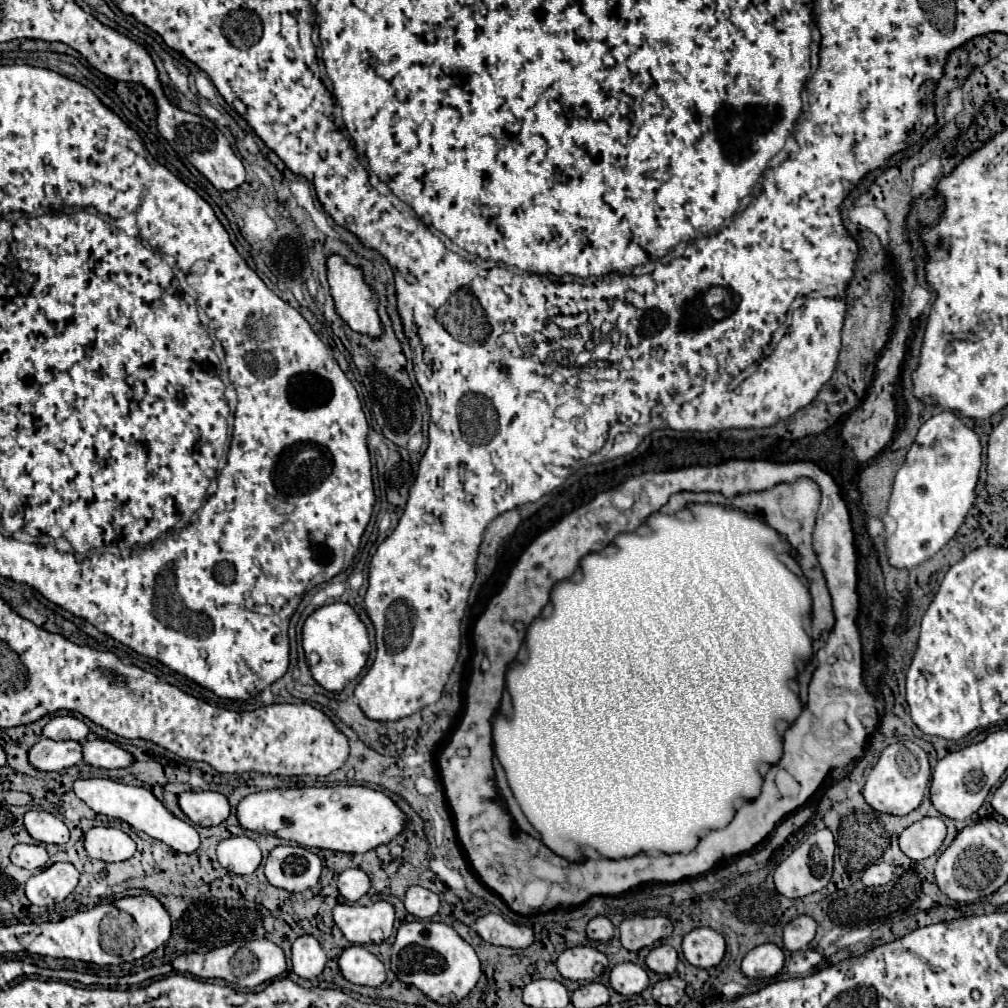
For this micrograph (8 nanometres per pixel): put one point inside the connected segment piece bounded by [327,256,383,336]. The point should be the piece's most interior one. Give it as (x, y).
(356, 303)

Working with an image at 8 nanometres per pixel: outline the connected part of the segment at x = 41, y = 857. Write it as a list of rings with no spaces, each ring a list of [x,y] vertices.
[[[17,844],[11,852],[11,862],[27,870],[41,870],[49,860],[47,850],[41,844]]]

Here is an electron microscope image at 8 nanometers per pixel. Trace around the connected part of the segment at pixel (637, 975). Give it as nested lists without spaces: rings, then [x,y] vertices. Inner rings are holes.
[[[623,962],[623,964],[617,964],[613,970],[611,970],[611,976],[609,976],[609,984],[615,992],[619,994],[639,994],[647,988],[649,980],[647,980],[647,974],[641,966],[637,964],[631,964],[631,962]]]

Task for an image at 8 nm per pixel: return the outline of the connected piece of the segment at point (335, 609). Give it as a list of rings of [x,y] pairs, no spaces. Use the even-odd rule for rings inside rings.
[[[333,602],[317,608],[303,624],[303,650],[313,678],[327,690],[341,690],[345,682],[353,680],[367,664],[371,650],[365,624],[353,606]]]

